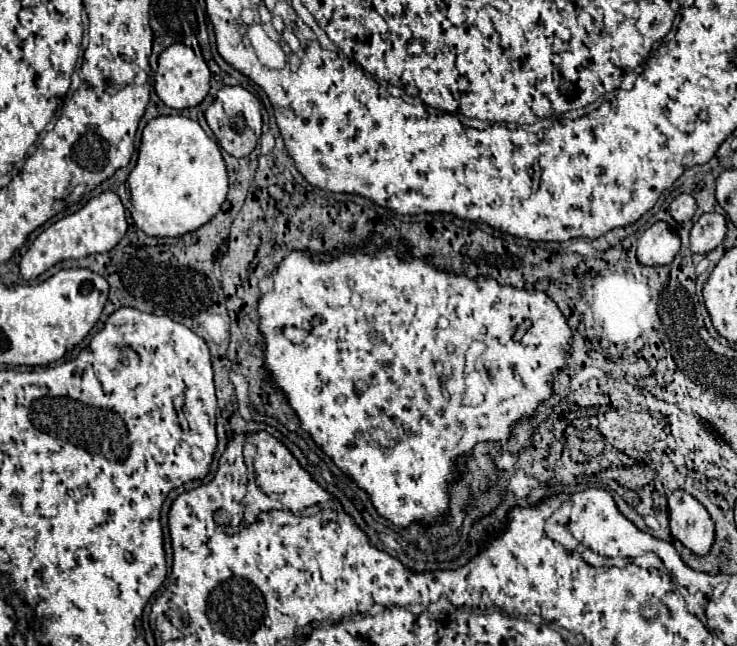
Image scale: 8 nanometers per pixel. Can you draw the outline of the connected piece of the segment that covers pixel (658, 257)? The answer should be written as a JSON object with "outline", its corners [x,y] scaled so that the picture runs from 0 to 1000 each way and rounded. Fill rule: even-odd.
{"outline":[[[890,344],[866,372],[866,406],[874,412],[901,412],[923,390],[923,365],[904,344]]]}

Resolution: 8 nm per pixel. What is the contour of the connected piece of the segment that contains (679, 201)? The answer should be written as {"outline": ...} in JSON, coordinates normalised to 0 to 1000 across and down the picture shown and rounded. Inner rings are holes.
{"outline":[[[923,300],[909,316],[909,331],[917,344],[936,344],[944,328],[944,310],[936,300]]]}

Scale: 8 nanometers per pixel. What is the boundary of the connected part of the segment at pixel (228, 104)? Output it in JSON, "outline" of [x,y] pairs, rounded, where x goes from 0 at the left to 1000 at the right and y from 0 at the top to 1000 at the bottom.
{"outline":[[[304,133],[293,146],[293,155],[282,164],[280,189],[282,189],[285,201],[290,204],[290,211],[296,214],[299,226],[309,238],[315,238],[320,245],[331,245],[345,232],[345,226],[353,214],[353,198],[355,198],[353,158],[328,133]]]}

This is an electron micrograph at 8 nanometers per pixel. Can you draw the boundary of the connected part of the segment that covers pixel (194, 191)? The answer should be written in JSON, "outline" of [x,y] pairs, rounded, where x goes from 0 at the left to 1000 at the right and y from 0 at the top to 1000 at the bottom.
{"outline":[[[214,180],[193,204],[185,260],[174,272],[182,347],[201,365],[247,365],[285,344],[309,300],[309,269],[299,229],[266,186]]]}

